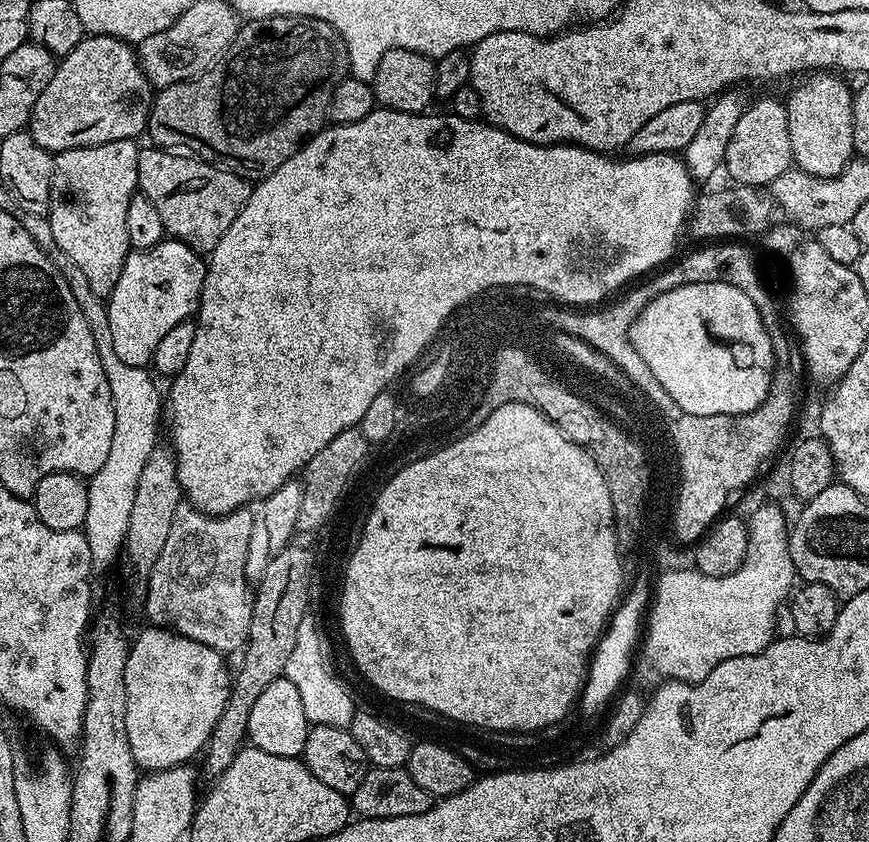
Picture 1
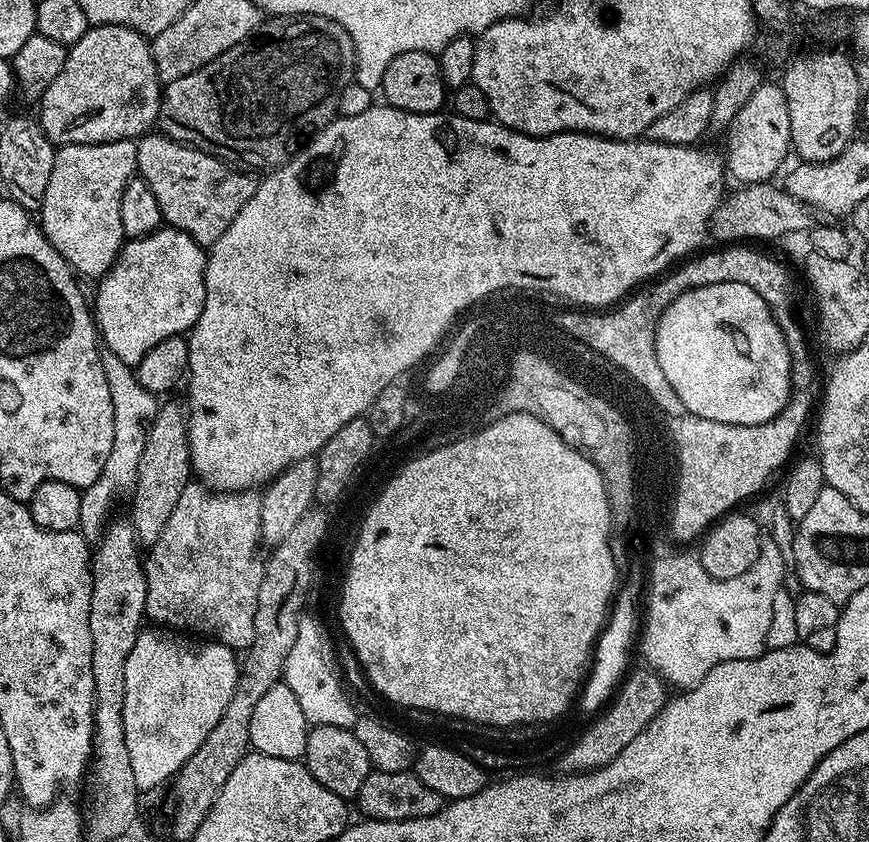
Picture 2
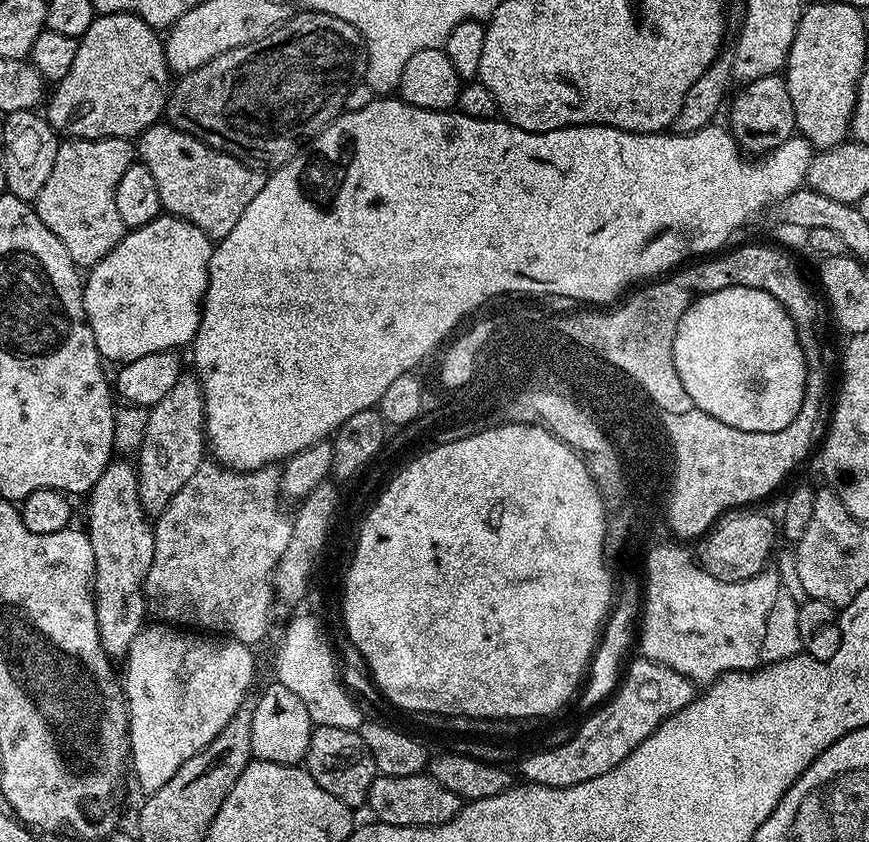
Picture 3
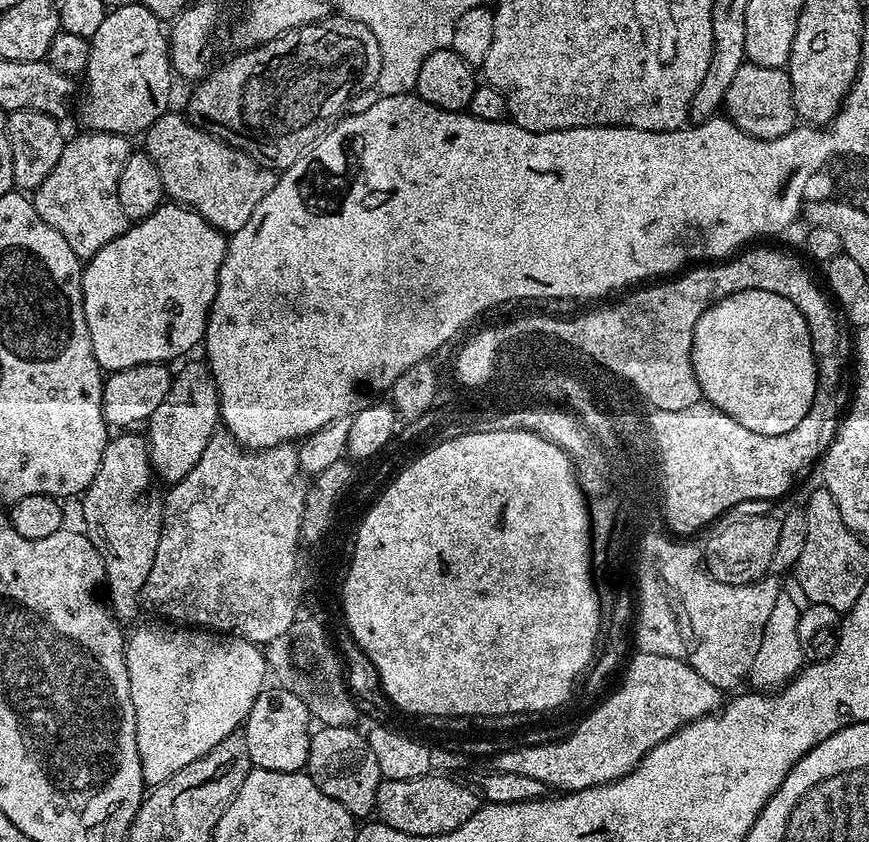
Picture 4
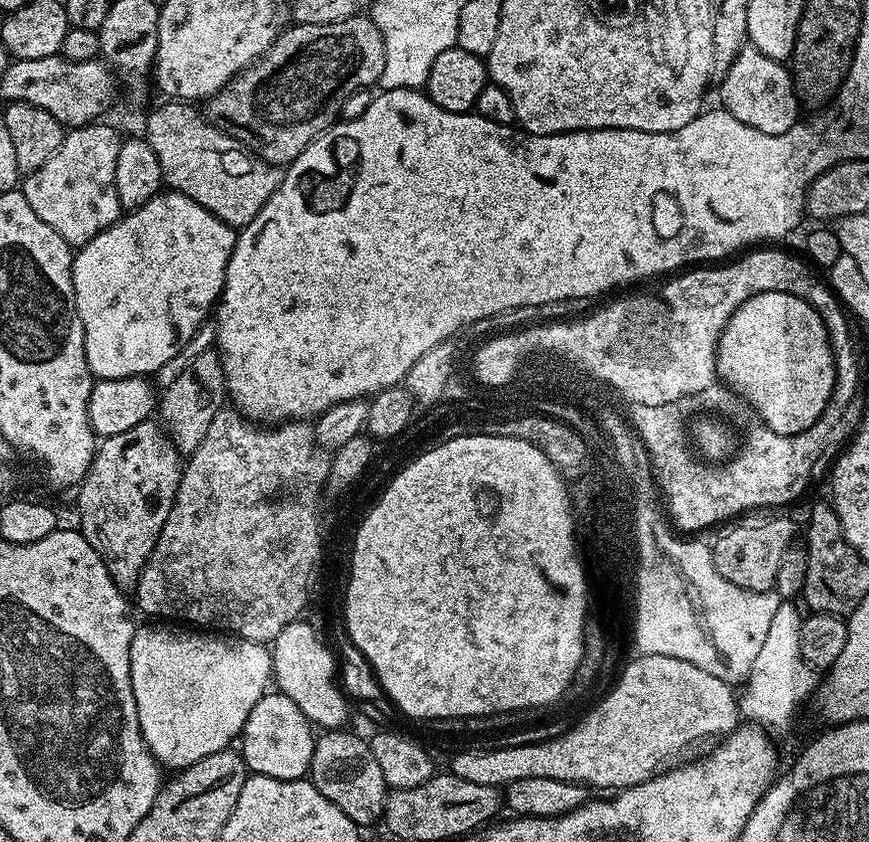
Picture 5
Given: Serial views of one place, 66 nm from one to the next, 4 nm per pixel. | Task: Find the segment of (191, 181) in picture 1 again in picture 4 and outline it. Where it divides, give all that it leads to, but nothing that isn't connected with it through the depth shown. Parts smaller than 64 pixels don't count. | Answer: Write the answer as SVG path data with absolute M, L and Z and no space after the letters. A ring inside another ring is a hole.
M175 110L162 113L149 126L148 131L143 133L142 140L144 140L143 151L147 152L158 166L165 197L183 208L194 210L202 218L206 218L210 226L225 234L242 230L242 226L246 226L246 222L250 219L250 214L254 214L254 206L258 206L258 202L262 202L262 198L266 198L266 194L270 194L270 190L274 190L276 185L277 173L273 169L254 162L254 158L214 138L209 132L203 132L188 121L187 115L180 113L179 116Z

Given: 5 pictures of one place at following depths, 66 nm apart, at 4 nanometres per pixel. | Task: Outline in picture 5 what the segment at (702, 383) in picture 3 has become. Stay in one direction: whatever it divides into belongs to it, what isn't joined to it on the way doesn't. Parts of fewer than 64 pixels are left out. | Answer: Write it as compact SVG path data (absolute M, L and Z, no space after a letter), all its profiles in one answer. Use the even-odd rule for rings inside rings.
M785 292L754 294L734 310L716 343L715 375L764 419L763 427L782 435L798 434L814 426L828 404L838 379L836 358L822 318L818 318L814 308L805 300Z

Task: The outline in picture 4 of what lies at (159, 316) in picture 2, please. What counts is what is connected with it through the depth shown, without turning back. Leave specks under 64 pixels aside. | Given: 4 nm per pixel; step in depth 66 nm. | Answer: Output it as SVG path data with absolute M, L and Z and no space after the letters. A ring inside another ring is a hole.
M165 202L160 205L154 214L150 214L145 220L129 223L128 228L121 236L114 238L114 242L106 242L98 254L94 254L82 268L80 288L84 292L84 313L86 314L86 326L90 330L90 342L94 346L94 358L98 358L98 366L105 373L111 374L118 370L126 370L130 366L142 366L143 364L168 364L172 360L179 361L187 357L192 347L199 345L204 338L204 327L208 321L208 311L212 309L214 294L218 290L218 270L224 261L224 255L228 249L228 241L225 233L220 232L206 218L202 218L194 210L183 208L175 202Z

